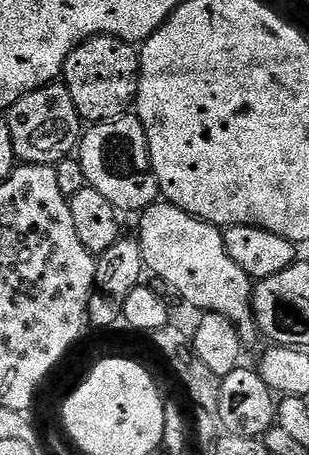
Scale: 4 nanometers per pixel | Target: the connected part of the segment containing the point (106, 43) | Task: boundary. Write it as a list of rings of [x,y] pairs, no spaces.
[[[92,38],[67,56],[63,85],[71,92],[75,108],[86,123],[113,122],[130,113],[137,100],[141,79],[141,55],[138,47],[122,38]]]

